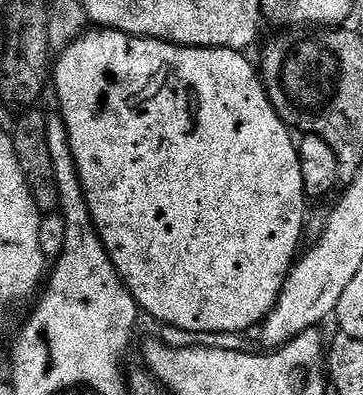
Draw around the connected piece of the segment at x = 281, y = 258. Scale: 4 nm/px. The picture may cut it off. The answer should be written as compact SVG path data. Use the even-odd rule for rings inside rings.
M88 30L80 34L58 56L59 64L56 67L54 64L53 67L53 91L55 87L59 94L58 110L69 129L73 157L77 161L91 220L95 222L95 232L99 234L113 265L119 270L120 279L135 298L136 304L142 310L144 307L156 319L156 324L197 333L247 333L250 327L258 328L275 309L283 283L296 262L295 250L303 235L308 196L305 194L296 140L291 140L292 132L271 104L256 64L254 67L246 59L248 56L244 52L234 51L232 47L179 47L176 43L126 35L123 31L91 30L95 31ZM227 151L235 151L239 159L247 159L243 151L255 151L255 159L247 159L247 163L263 163L263 167L271 167L271 183L275 183L275 195L271 195L271 191L259 191L259 175L263 175L263 187L267 187L267 171L259 171L259 167L251 167L251 171L243 167L243 191L239 191L239 195L231 195L231 183L227 183L227 167L223 167L223 163L227 163Z

